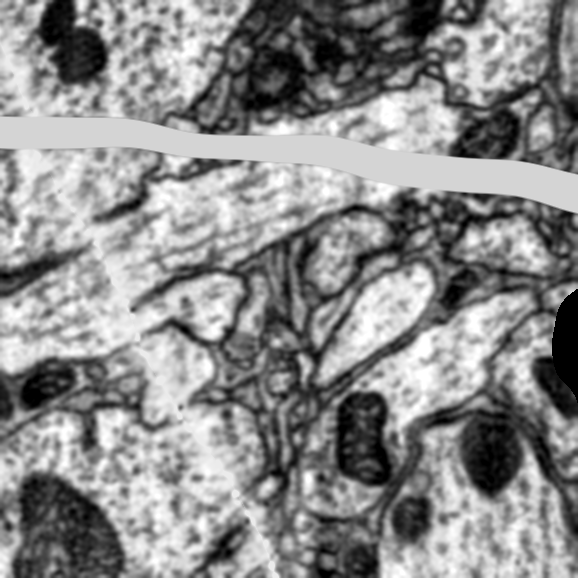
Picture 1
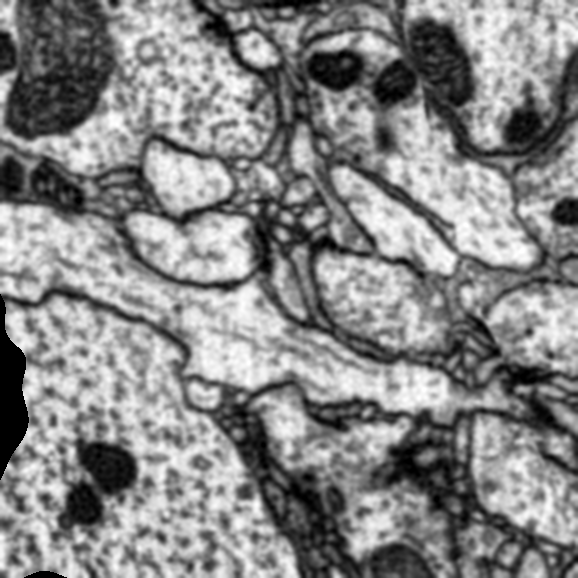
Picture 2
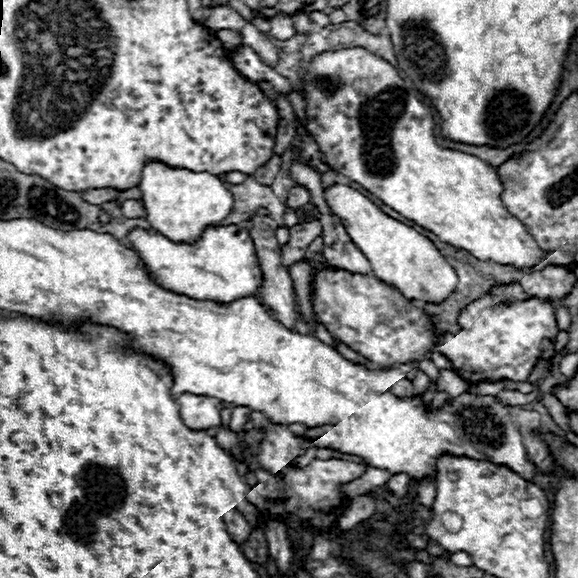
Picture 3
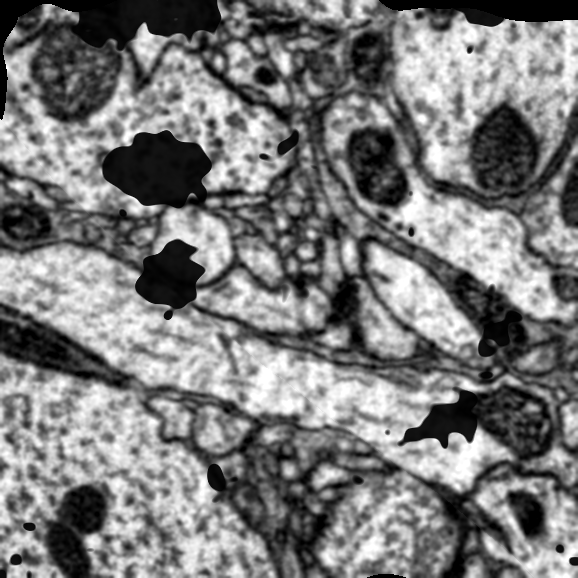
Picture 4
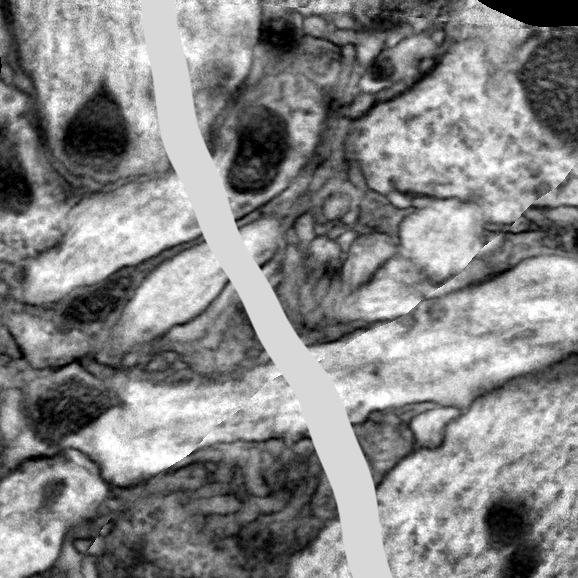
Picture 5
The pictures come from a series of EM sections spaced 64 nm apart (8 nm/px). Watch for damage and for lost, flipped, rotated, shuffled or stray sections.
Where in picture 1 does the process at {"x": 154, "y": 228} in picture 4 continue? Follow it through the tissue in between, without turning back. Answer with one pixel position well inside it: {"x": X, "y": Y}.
{"x": 129, "y": 384}

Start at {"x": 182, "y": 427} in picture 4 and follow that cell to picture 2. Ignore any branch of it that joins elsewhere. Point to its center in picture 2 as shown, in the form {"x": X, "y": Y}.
{"x": 208, "y": 398}

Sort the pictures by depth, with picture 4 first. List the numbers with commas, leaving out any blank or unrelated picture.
4, 5, 1, 3, 2

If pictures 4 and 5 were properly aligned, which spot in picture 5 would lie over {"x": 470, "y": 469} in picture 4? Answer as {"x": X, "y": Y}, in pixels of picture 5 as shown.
{"x": 107, "y": 460}

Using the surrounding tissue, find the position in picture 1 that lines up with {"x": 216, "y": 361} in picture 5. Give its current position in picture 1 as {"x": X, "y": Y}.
{"x": 348, "y": 234}

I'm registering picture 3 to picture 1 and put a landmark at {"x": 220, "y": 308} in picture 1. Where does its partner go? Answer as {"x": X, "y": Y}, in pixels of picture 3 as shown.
{"x": 239, "y": 263}

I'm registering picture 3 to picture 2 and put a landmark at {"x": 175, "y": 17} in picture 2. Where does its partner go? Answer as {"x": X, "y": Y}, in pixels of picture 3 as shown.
{"x": 171, "y": 30}

